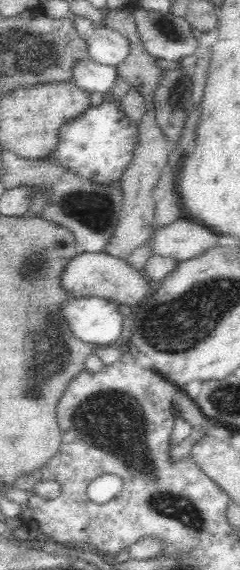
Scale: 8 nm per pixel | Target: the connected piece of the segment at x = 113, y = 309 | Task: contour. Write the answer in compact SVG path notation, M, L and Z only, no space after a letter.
M102 297L73 298L64 305L64 315L74 336L93 346L108 346L115 342L122 332L124 317L117 310L117 302L105 300Z

